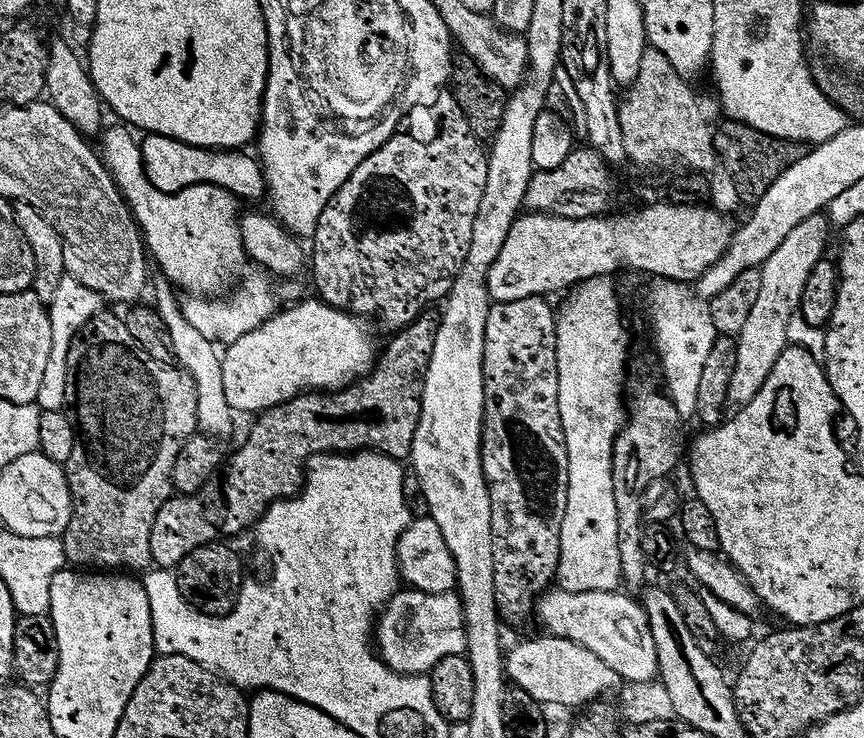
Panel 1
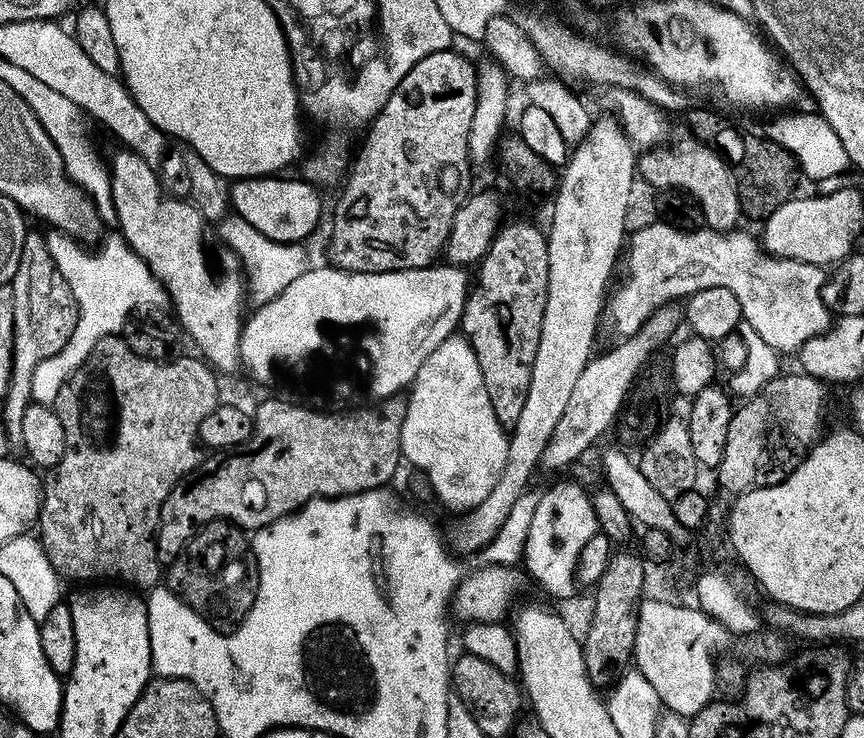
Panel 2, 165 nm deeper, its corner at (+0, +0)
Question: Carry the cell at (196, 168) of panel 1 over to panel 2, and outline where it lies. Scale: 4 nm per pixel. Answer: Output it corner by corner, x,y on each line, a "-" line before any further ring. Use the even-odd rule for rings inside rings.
287,175
247,176
244,180
232,180
230,208
241,216
254,230
266,234
274,242
299,244
320,224
320,196
315,187
303,178
287,180

